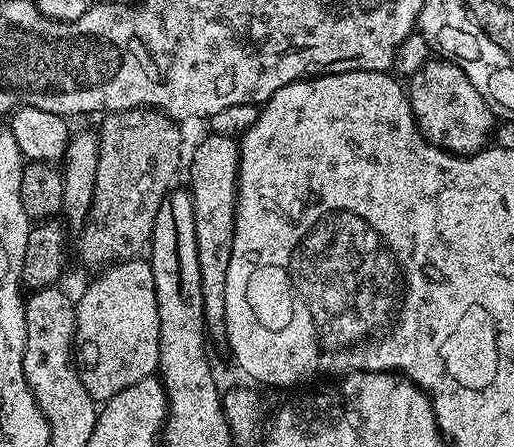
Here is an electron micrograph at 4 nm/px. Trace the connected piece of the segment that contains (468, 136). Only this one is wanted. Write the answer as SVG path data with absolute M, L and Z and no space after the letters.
M430 60L423 63L416 72L408 75L407 95L413 119L426 142L435 144L440 150L452 150L454 154L474 154L477 150L486 149L495 130L495 111L485 103L475 84L467 80L465 73L452 60Z

